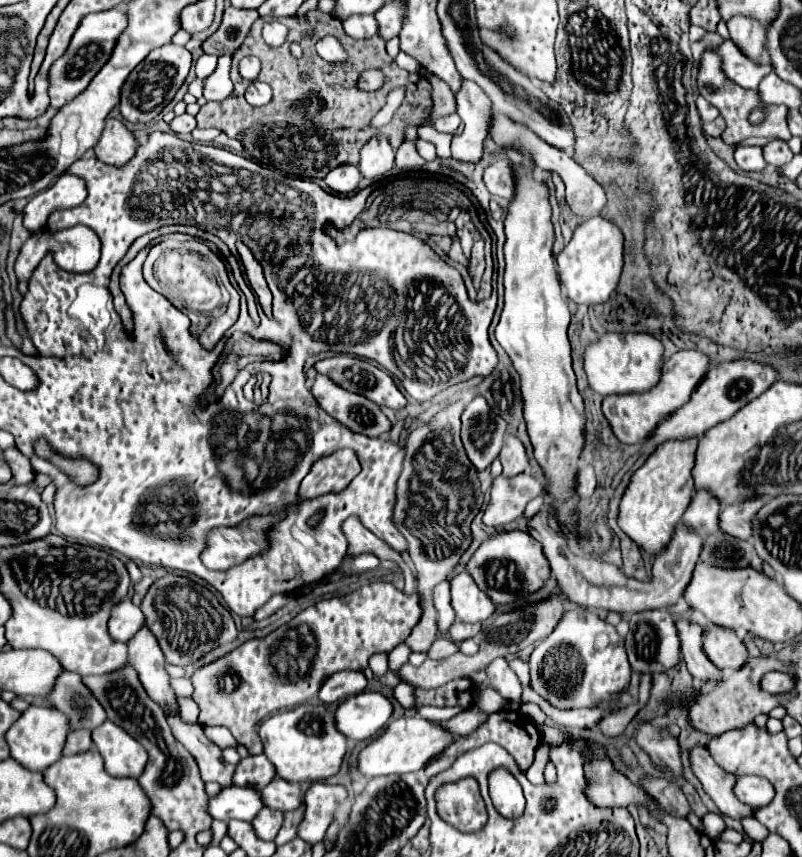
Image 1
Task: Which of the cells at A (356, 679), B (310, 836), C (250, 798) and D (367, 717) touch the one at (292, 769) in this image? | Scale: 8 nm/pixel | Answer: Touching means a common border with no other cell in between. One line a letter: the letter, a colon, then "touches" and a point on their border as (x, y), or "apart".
A: touches (324, 703)
B: touches (315, 782)
C: apart
D: touches (336, 726)

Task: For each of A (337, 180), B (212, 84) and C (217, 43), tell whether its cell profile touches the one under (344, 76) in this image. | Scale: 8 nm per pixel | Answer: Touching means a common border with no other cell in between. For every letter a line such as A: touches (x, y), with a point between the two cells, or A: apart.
A: touches (337, 166)
B: touches (231, 82)
C: touches (246, 36)

